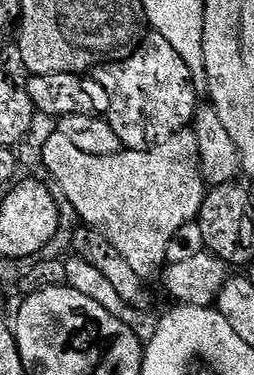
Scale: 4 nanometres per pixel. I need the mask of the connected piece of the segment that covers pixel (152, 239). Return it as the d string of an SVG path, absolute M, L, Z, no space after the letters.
M183 130L149 152L123 150L114 156L93 156L84 154L84 150L76 150L76 146L72 146L70 139L64 138L62 132L51 132L42 148L42 164L58 183L57 191L66 195L67 202L78 211L83 225L101 232L108 242L112 242L112 246L116 246L116 250L120 250L124 262L136 270L139 278L150 278L154 271L157 273L167 263L166 255L170 252L174 235L185 224L193 225L197 221L202 200L208 191L208 184L202 175L197 135L193 130Z

